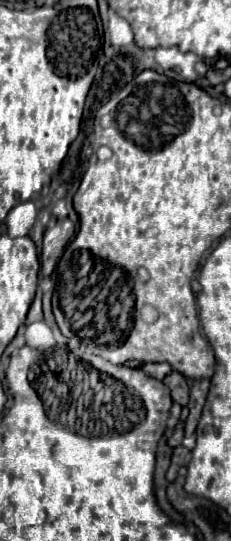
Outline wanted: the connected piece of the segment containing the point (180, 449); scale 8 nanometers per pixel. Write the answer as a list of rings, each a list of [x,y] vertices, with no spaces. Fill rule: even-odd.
[[[178,445],[178,447],[174,449],[174,453],[172,453],[172,463],[170,463],[170,469],[168,469],[168,473],[166,473],[168,481],[174,481],[174,479],[176,479],[178,469],[180,469],[182,465],[186,465],[188,459],[190,459],[190,451],[188,451],[184,445]]]

